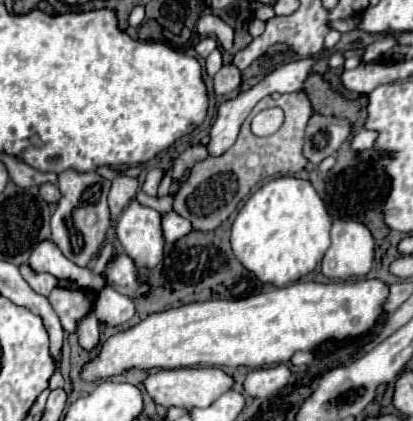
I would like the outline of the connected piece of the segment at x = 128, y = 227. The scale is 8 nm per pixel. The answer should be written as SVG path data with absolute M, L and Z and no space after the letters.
M136 199L124 209L116 225L116 237L134 261L136 269L154 269L164 255L160 213L142 207Z

